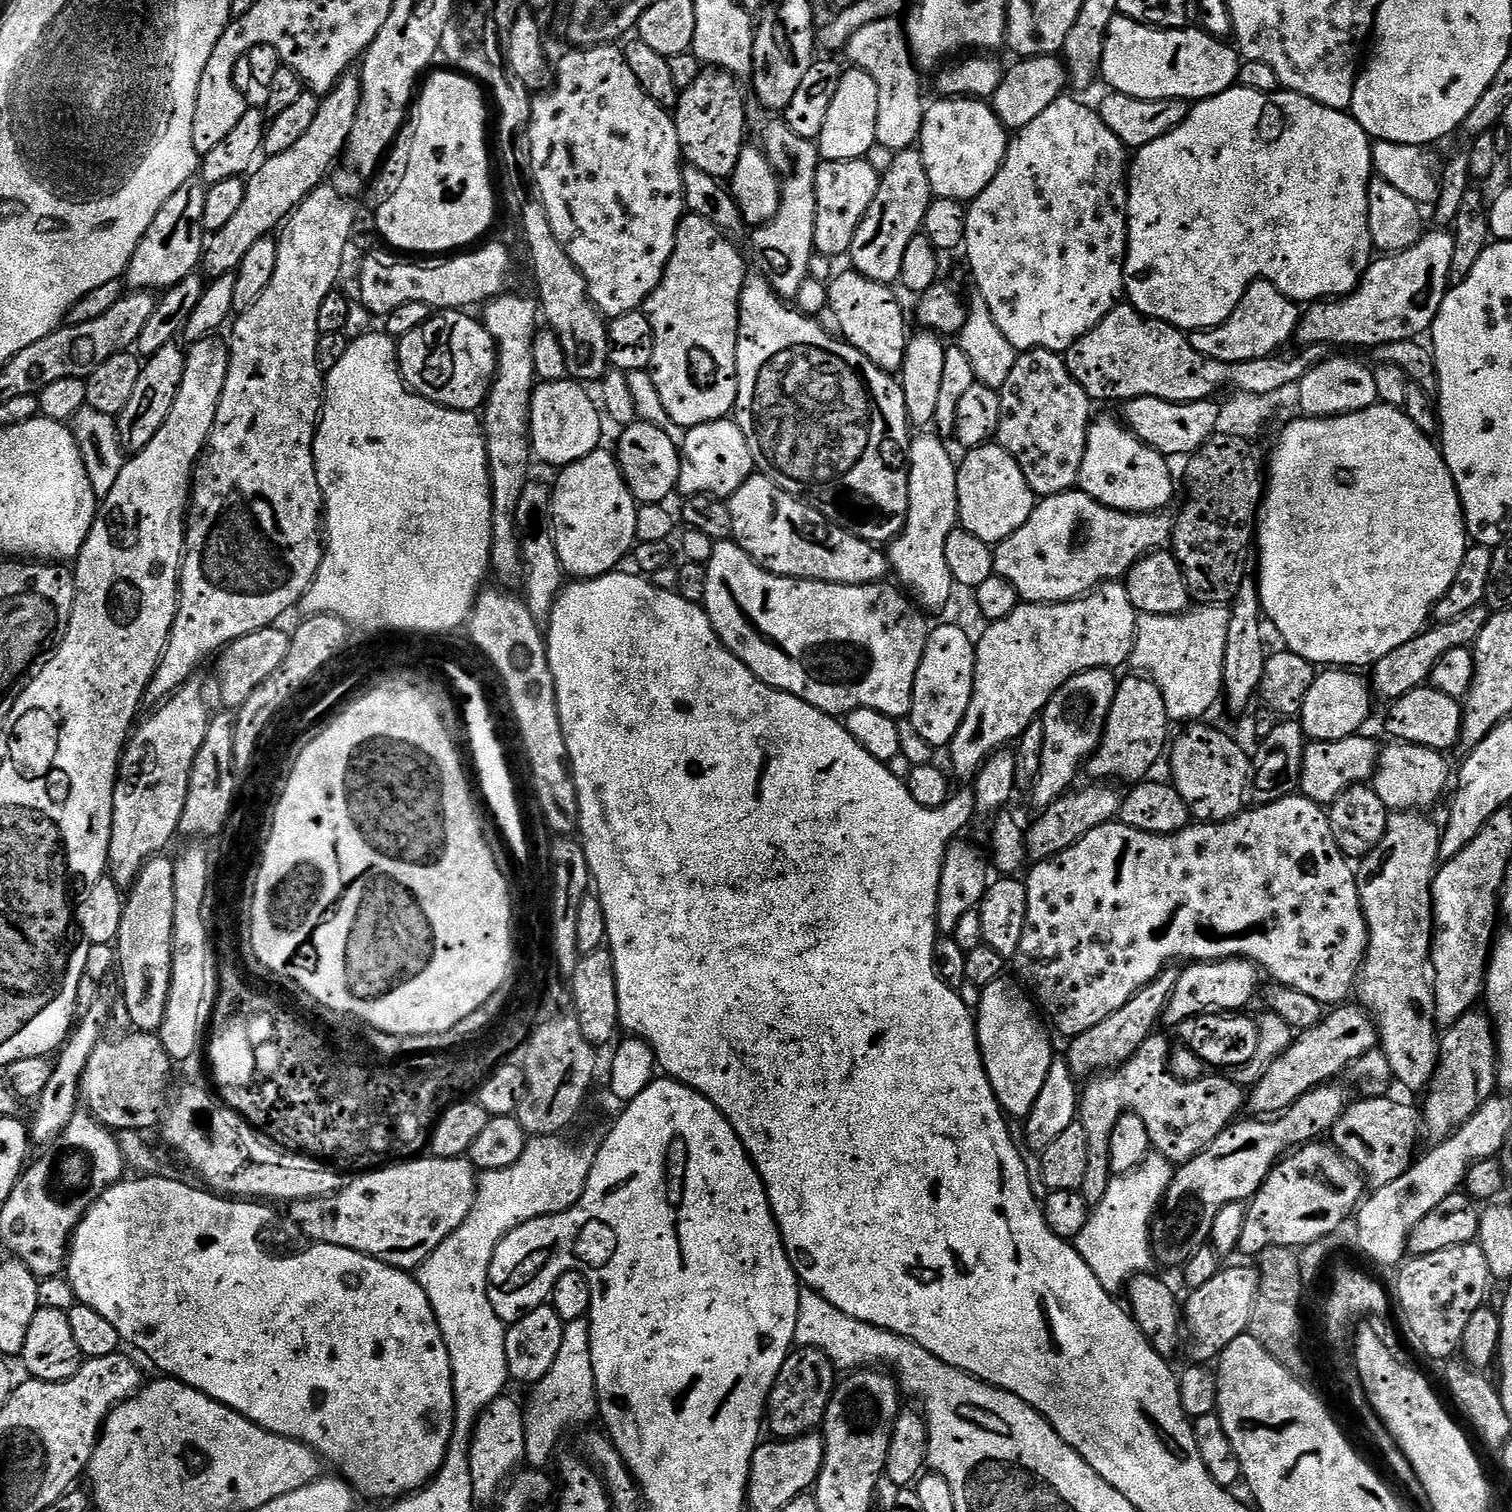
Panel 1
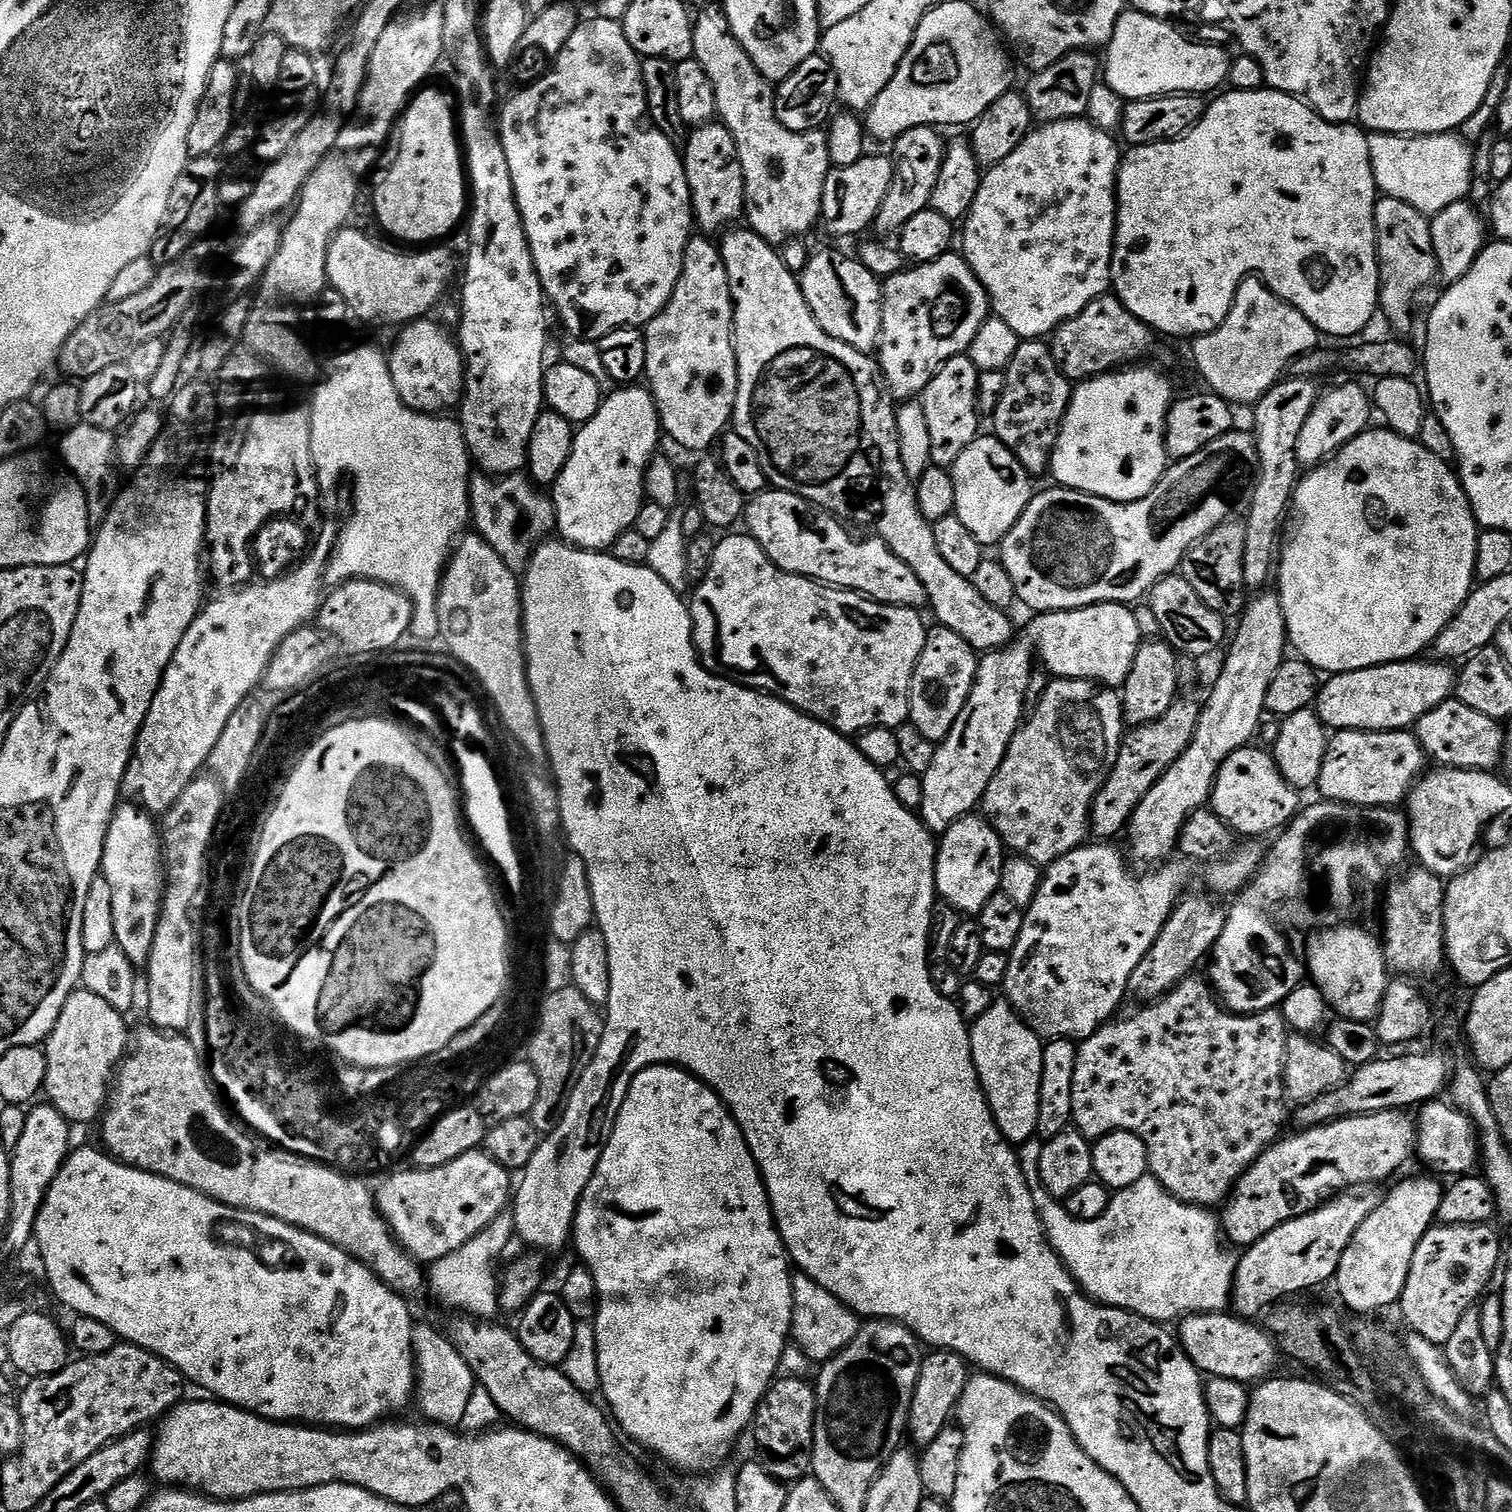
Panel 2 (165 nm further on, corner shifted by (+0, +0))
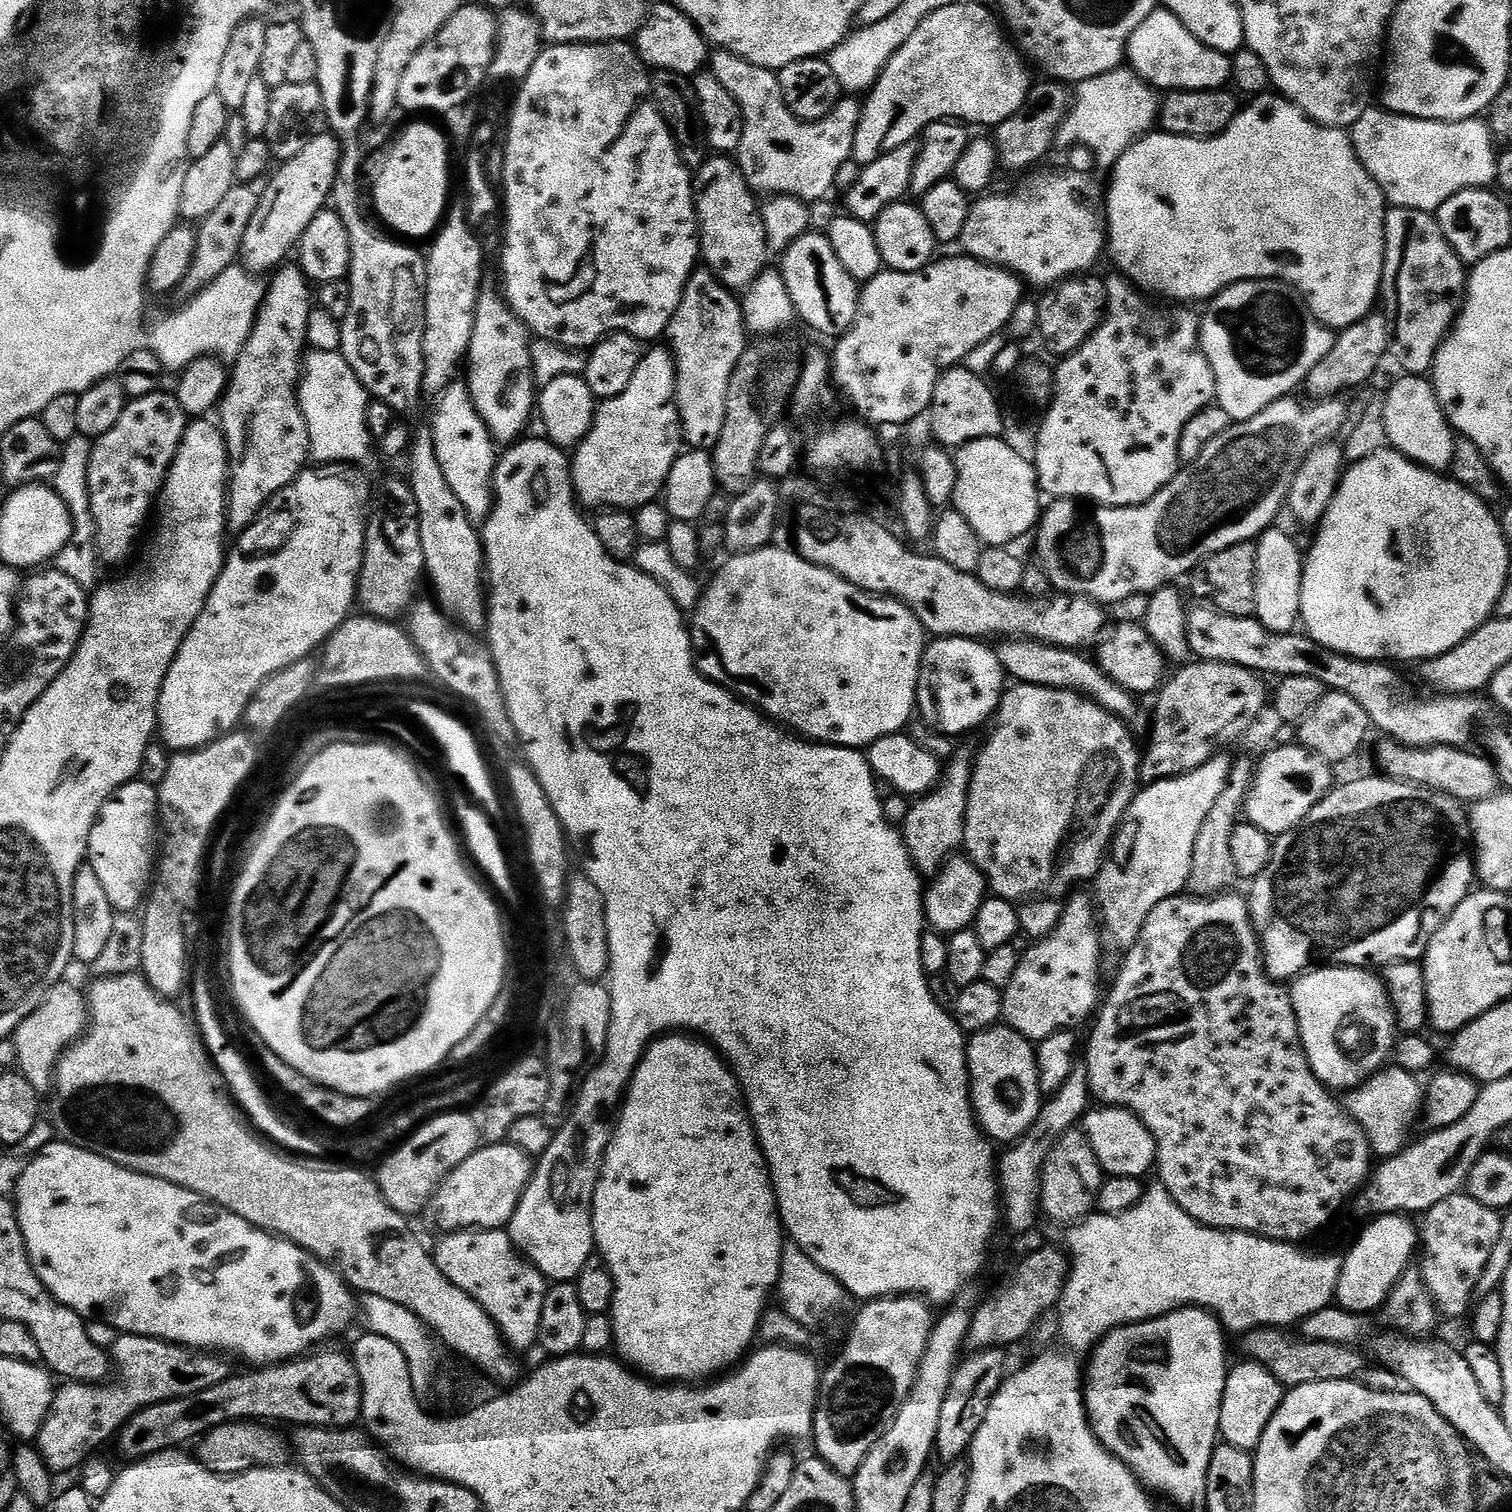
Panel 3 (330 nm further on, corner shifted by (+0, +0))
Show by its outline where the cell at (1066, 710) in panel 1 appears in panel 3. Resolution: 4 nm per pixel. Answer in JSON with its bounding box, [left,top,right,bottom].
[963,683,1140,902]

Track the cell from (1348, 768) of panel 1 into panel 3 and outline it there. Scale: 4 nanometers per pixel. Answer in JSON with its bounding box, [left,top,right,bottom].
[1376,738,1501,806]

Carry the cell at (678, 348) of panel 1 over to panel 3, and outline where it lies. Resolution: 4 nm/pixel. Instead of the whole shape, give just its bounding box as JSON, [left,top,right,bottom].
[666,272,746,450]

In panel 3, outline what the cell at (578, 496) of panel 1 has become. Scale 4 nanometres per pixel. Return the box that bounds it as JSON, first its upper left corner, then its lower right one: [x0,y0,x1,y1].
[570,346,682,510]

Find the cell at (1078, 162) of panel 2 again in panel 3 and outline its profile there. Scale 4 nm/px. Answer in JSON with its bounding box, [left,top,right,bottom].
[959,172,1106,290]

